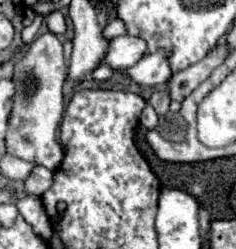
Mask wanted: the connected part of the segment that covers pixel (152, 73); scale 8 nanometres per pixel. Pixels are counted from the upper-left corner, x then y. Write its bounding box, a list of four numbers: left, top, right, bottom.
[122,52,172,86]

